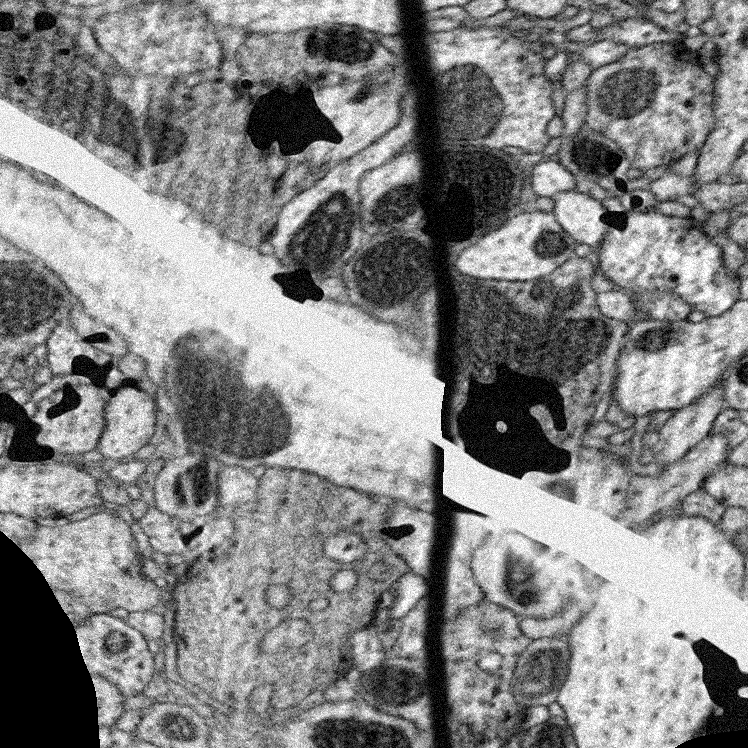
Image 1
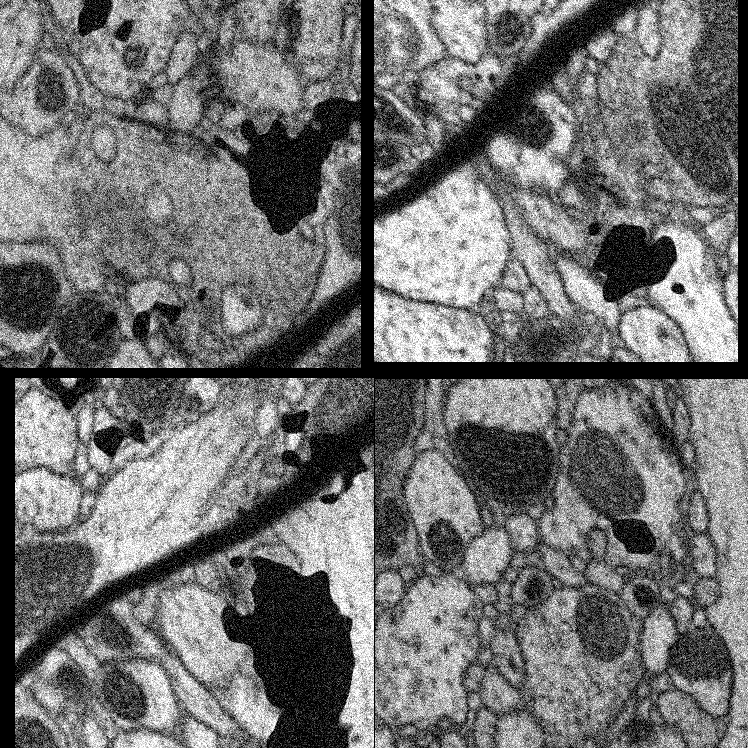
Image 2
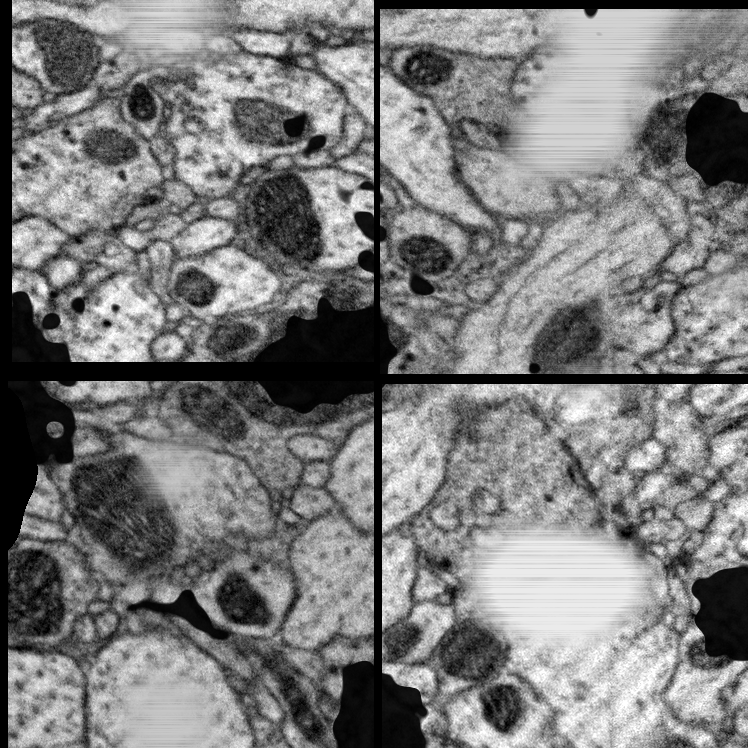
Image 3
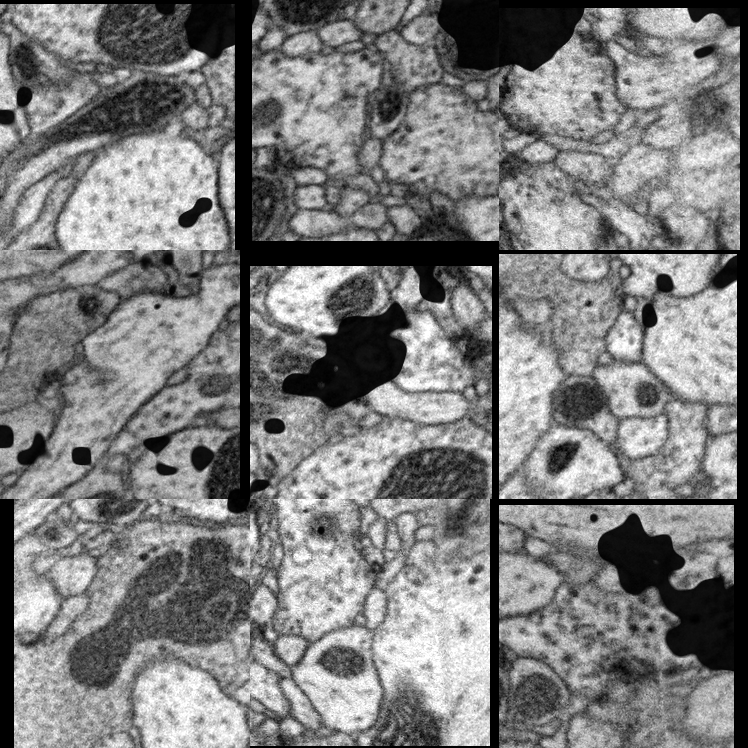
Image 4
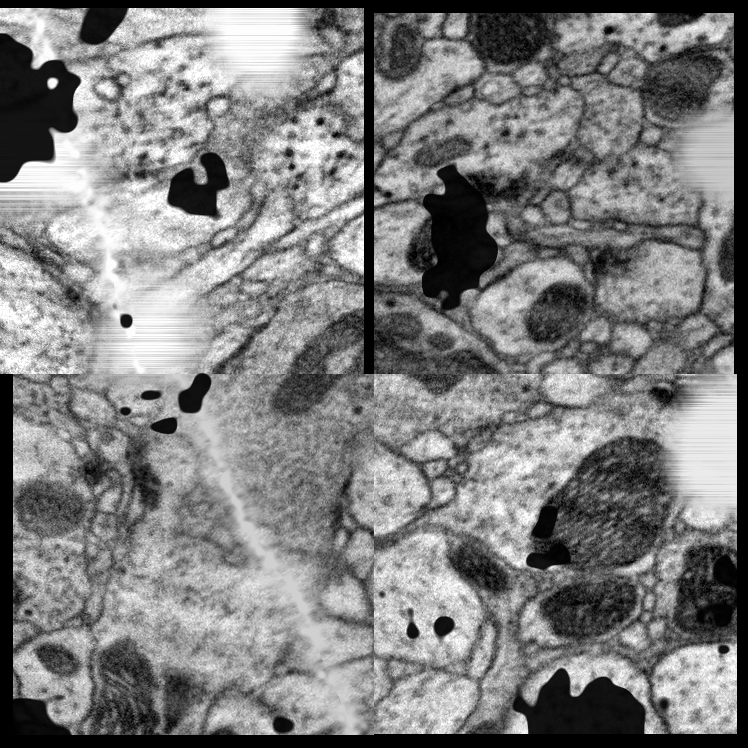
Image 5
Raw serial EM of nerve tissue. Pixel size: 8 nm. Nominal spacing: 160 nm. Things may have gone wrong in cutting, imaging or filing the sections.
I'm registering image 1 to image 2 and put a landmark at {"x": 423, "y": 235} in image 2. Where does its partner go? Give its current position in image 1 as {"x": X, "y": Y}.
{"x": 674, "y": 666}

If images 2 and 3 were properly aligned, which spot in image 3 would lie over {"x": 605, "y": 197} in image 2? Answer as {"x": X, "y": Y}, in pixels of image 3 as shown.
{"x": 167, "y": 511}

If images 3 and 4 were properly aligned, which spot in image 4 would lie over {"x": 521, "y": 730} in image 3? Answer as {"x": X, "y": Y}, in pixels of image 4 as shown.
{"x": 536, "y": 482}

